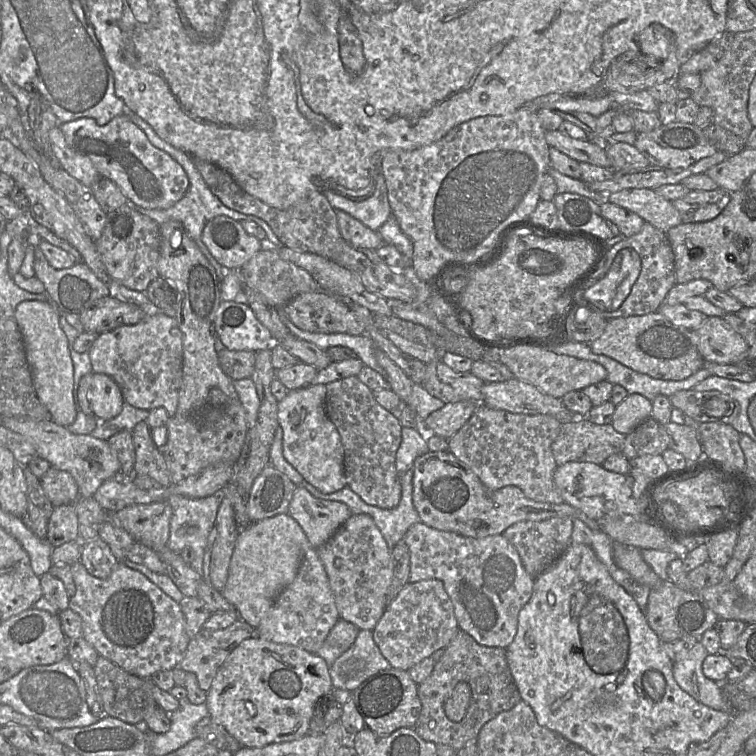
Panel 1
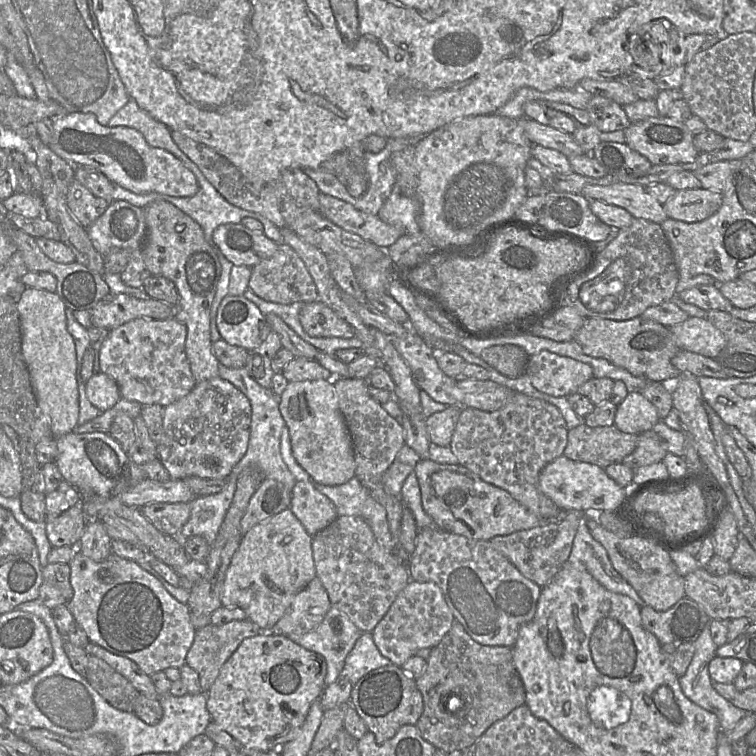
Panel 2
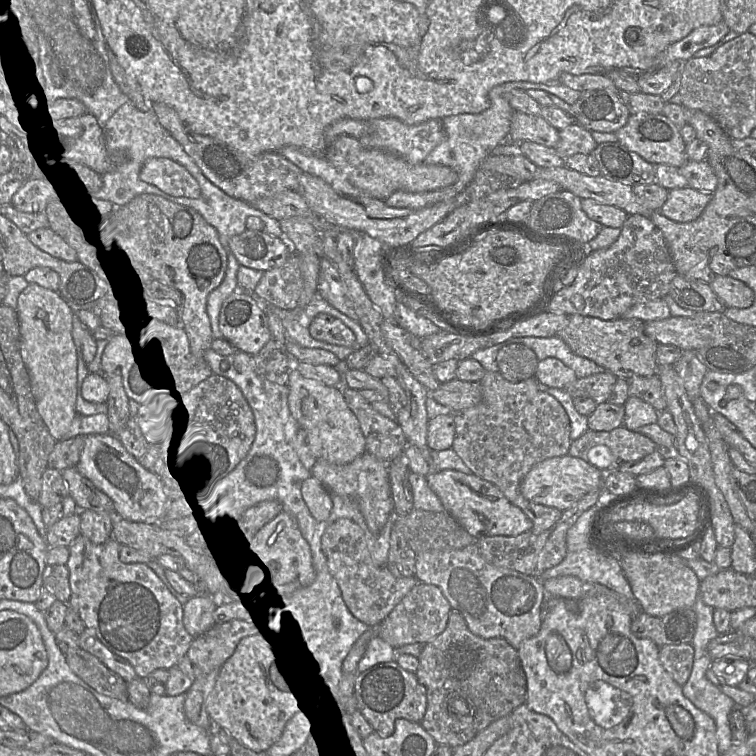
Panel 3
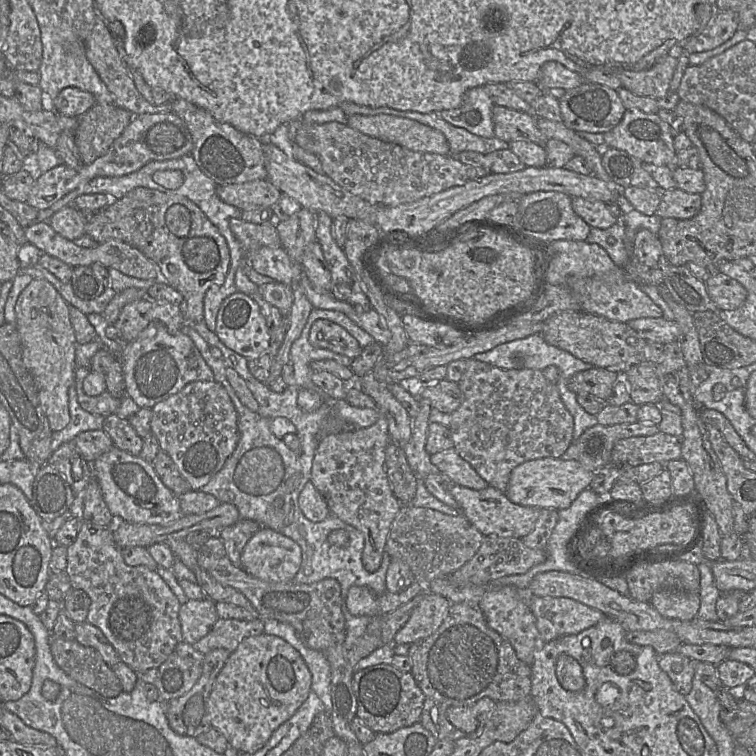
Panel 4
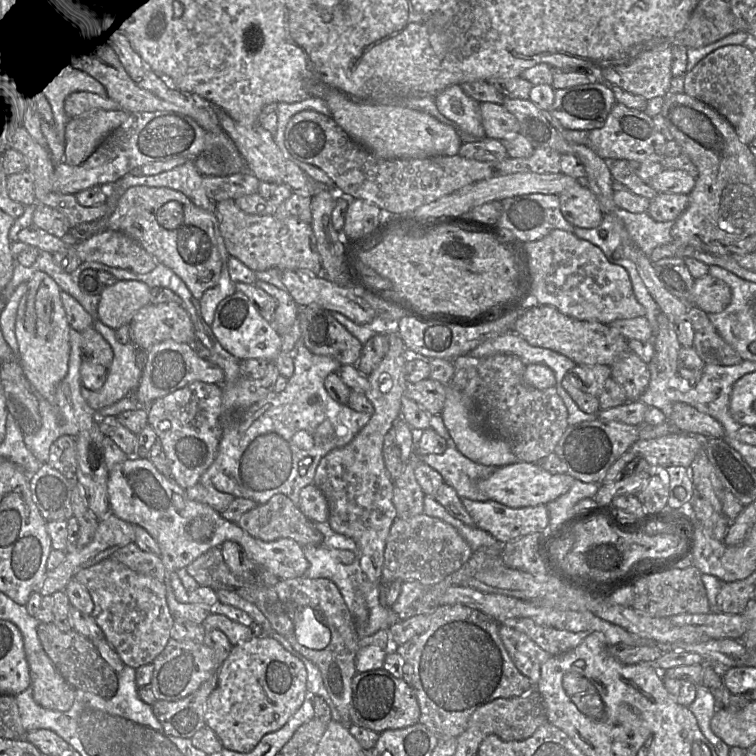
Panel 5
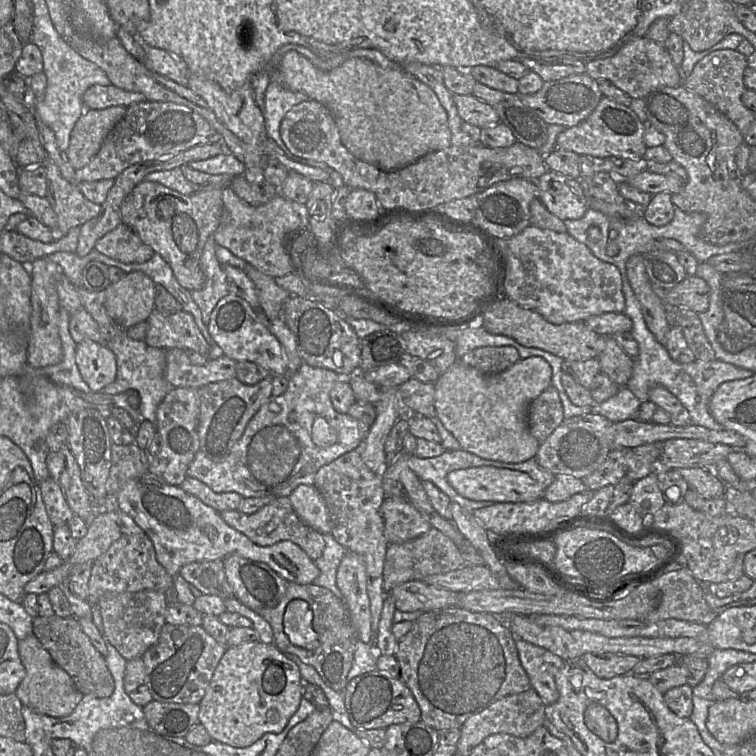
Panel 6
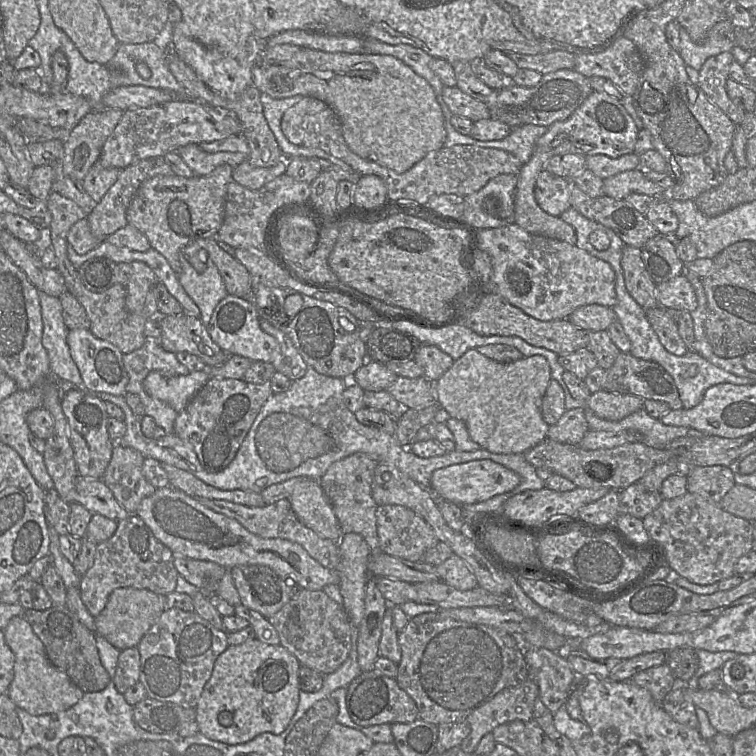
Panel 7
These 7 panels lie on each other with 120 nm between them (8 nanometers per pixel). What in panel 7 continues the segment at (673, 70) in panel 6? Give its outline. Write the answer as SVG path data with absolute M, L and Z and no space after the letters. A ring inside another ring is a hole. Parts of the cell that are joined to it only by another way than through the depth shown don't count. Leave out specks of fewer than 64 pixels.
M624 36L597 53L575 55L573 70L586 78L609 79L623 95L632 96L645 69L635 44Z

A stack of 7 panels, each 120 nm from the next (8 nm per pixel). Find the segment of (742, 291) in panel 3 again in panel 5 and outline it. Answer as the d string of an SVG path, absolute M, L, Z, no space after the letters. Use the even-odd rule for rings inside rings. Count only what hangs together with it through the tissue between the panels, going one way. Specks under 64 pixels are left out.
M708 273L695 279L690 305L695 305L707 314L720 313L729 305L731 297L729 286Z

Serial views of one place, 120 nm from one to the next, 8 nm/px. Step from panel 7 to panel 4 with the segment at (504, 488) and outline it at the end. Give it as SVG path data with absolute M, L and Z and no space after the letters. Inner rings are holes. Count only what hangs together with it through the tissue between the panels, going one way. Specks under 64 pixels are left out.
M539 458L516 466L511 474L505 495L518 505L562 510L568 508L577 496L589 487L594 473L577 460Z

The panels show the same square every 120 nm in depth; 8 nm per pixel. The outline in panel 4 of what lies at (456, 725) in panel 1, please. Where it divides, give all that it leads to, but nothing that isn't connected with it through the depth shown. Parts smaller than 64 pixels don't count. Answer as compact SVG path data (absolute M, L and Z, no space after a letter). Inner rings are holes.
M452 603L444 621L433 634L409 645L408 657L412 662L410 673L424 694L420 723L437 740L455 742L461 738L476 738L484 729L484 715L479 715L478 727L474 732L466 733L457 729L446 715L450 707L471 706L485 697L495 702L516 702L530 697L530 666L517 657L514 648L506 638L489 627L483 613L473 603Z

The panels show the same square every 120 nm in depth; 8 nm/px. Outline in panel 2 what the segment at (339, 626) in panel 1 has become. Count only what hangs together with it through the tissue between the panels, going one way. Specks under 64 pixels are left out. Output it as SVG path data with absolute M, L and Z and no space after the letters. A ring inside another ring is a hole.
M331 606L323 621L314 630L301 635L288 635L290 640L302 646L303 648L320 654L326 661L327 672L324 679L325 685L330 685L337 680L343 669L345 659L354 647L356 641L363 632L358 629L348 616L335 606ZM338 619L341 622L341 631L335 632L333 621Z

